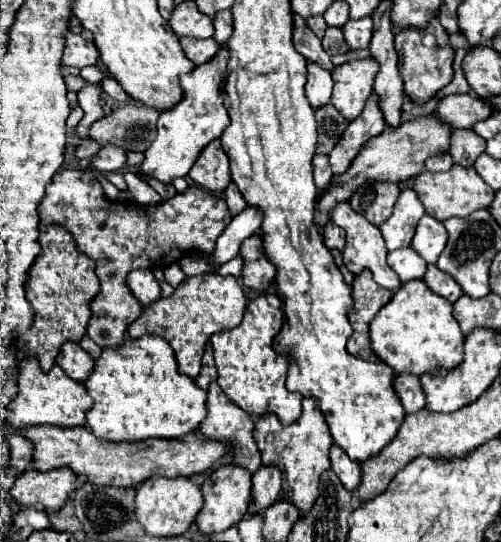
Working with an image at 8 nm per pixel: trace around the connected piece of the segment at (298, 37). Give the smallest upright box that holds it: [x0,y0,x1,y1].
[293,18,333,70]

